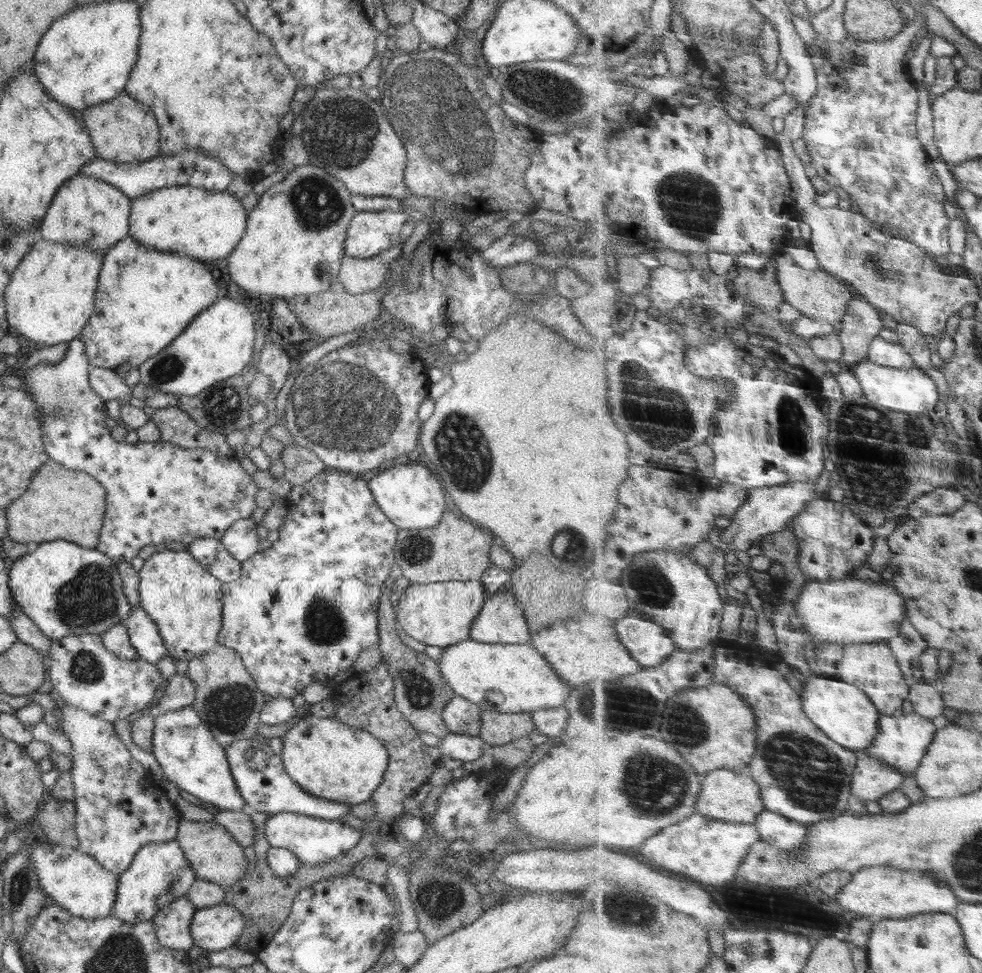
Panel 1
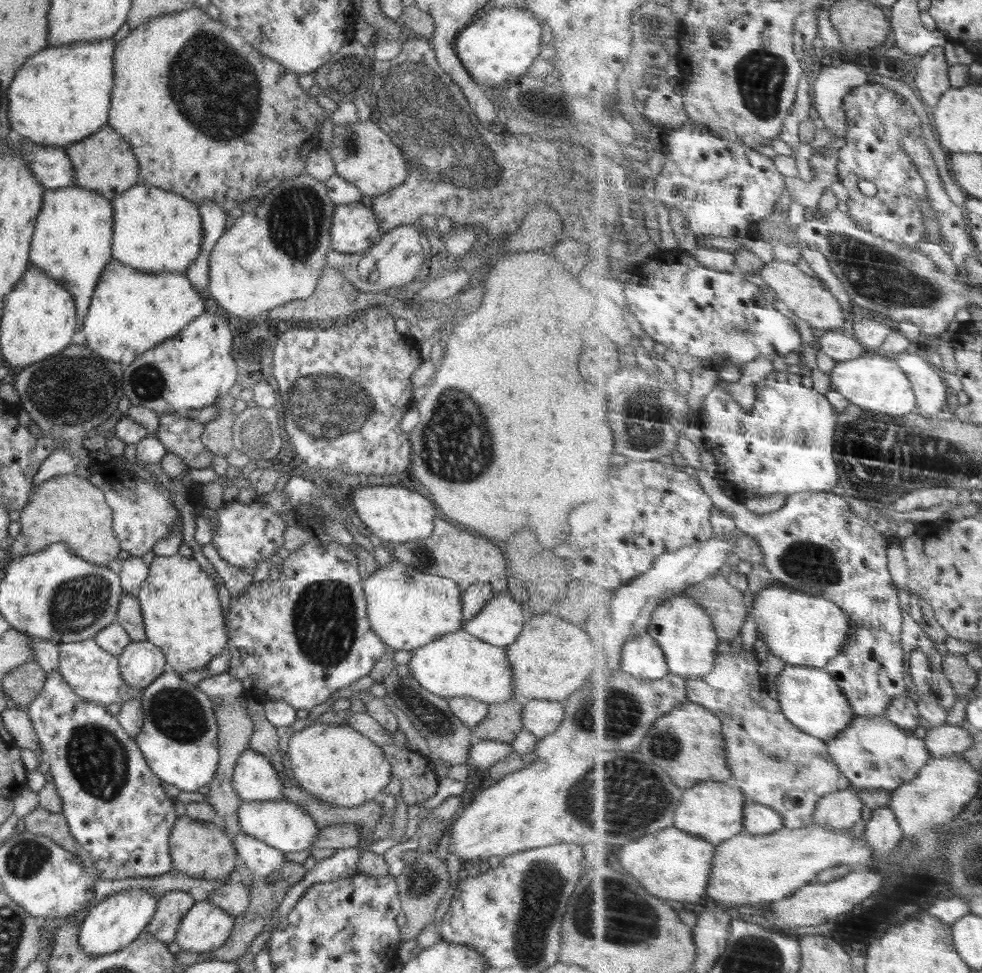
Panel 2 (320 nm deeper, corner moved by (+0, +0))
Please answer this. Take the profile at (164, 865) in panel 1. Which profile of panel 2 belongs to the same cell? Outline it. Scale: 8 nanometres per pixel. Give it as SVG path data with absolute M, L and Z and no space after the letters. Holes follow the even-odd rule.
M129 888L109 894L102 902L90 907L79 926L79 944L86 955L100 957L130 945L145 930L156 912L157 900L151 890Z

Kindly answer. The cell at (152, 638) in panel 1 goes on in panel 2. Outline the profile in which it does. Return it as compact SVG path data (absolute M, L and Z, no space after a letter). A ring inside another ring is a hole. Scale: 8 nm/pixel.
M150 641L131 642L119 656L119 667L128 686L146 688L169 669L161 648Z

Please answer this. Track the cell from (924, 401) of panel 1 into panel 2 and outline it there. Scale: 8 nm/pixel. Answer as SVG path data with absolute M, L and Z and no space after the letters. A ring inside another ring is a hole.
M874 351L854 360L839 361L831 372L832 388L847 396L852 403L868 410L904 416L919 411L919 399L907 371L896 356L881 355Z

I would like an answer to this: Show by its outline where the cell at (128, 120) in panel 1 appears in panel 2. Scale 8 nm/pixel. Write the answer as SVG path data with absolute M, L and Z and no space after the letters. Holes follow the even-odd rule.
M108 124L102 126L100 131L64 149L75 170L73 184L80 188L87 188L111 200L137 184L139 164L131 151L131 146Z

